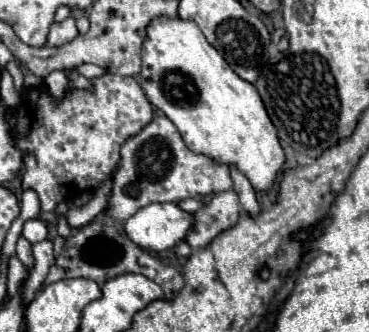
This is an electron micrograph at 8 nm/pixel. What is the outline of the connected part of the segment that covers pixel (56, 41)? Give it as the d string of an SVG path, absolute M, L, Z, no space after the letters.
M70 16L70 18L62 20L62 22L52 22L52 24L50 24L48 38L46 38L46 46L60 48L60 46L64 46L66 42L72 42L76 36L78 36L76 20Z

